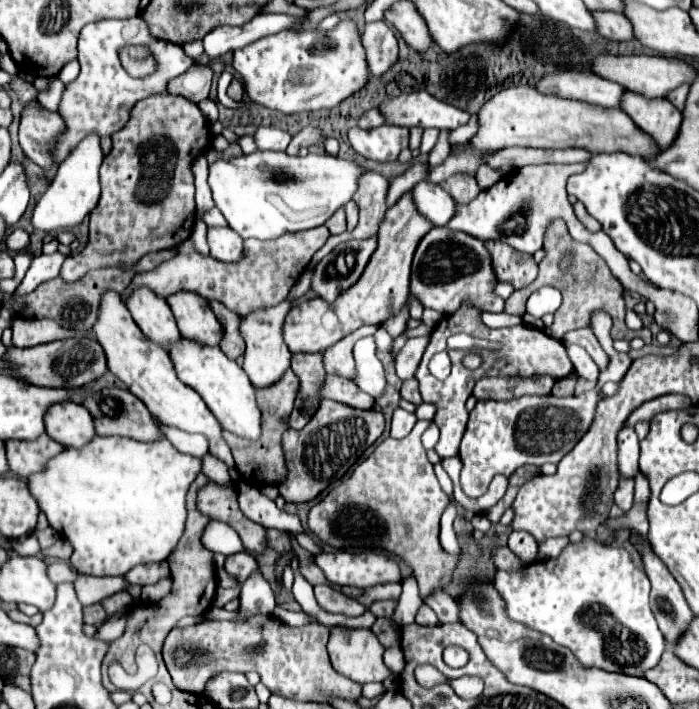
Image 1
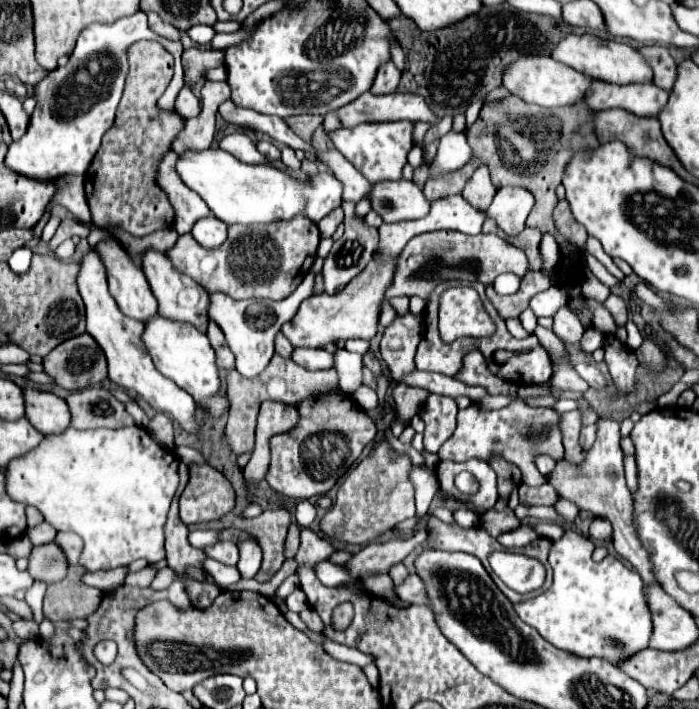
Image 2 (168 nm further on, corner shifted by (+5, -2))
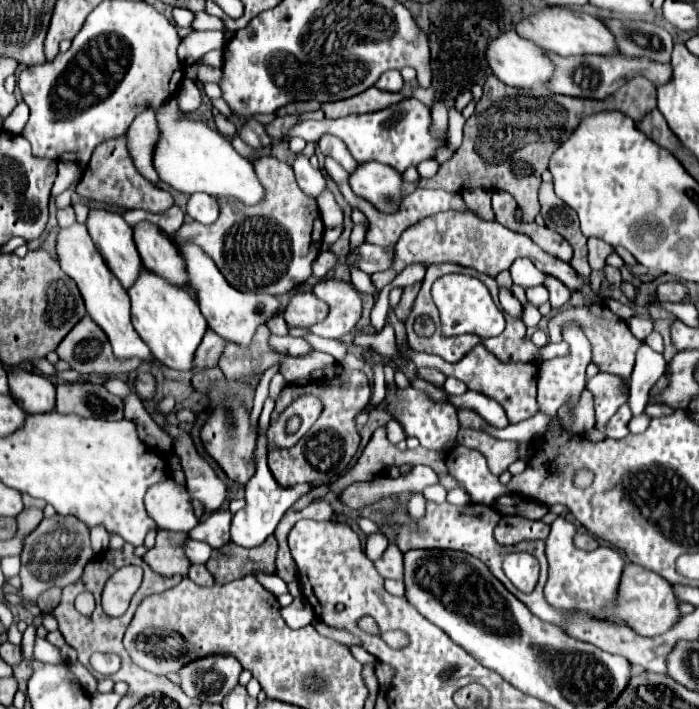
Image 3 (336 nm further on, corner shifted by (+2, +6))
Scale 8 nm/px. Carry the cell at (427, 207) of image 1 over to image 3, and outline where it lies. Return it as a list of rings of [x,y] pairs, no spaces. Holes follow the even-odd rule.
[[[380,162],[358,164],[356,172],[348,176],[348,184],[356,196],[366,198],[382,212],[396,212],[402,202],[400,172]]]

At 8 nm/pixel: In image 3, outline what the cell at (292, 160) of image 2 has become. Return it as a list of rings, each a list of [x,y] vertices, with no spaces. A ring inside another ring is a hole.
[[[296,156],[296,162],[294,162],[294,172],[296,172],[296,180],[298,180],[298,186],[302,188],[302,192],[310,198],[318,198],[324,190],[326,190],[326,180],[322,176],[320,170],[312,168],[310,160],[306,156]]]

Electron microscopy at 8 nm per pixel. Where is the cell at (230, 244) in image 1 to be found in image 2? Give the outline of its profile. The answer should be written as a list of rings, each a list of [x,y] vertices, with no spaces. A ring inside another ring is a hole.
[[[209,216],[209,218],[199,220],[193,226],[191,234],[203,248],[213,250],[213,248],[221,246],[227,240],[227,226],[221,220],[217,220],[215,216]]]

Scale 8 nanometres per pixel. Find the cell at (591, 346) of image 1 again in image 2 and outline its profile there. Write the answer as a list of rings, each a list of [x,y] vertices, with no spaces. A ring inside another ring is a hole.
[[[563,306],[563,308],[553,316],[553,332],[555,332],[565,344],[579,346],[585,330],[583,330],[579,318],[577,318],[567,306]]]

